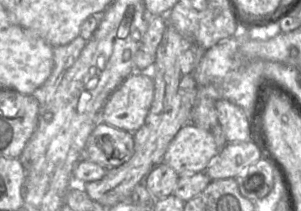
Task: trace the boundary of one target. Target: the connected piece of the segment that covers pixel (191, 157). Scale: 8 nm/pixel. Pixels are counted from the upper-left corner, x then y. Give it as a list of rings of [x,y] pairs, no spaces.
[[[189,122],[170,142],[163,162],[178,175],[205,172],[219,151],[211,132]]]

